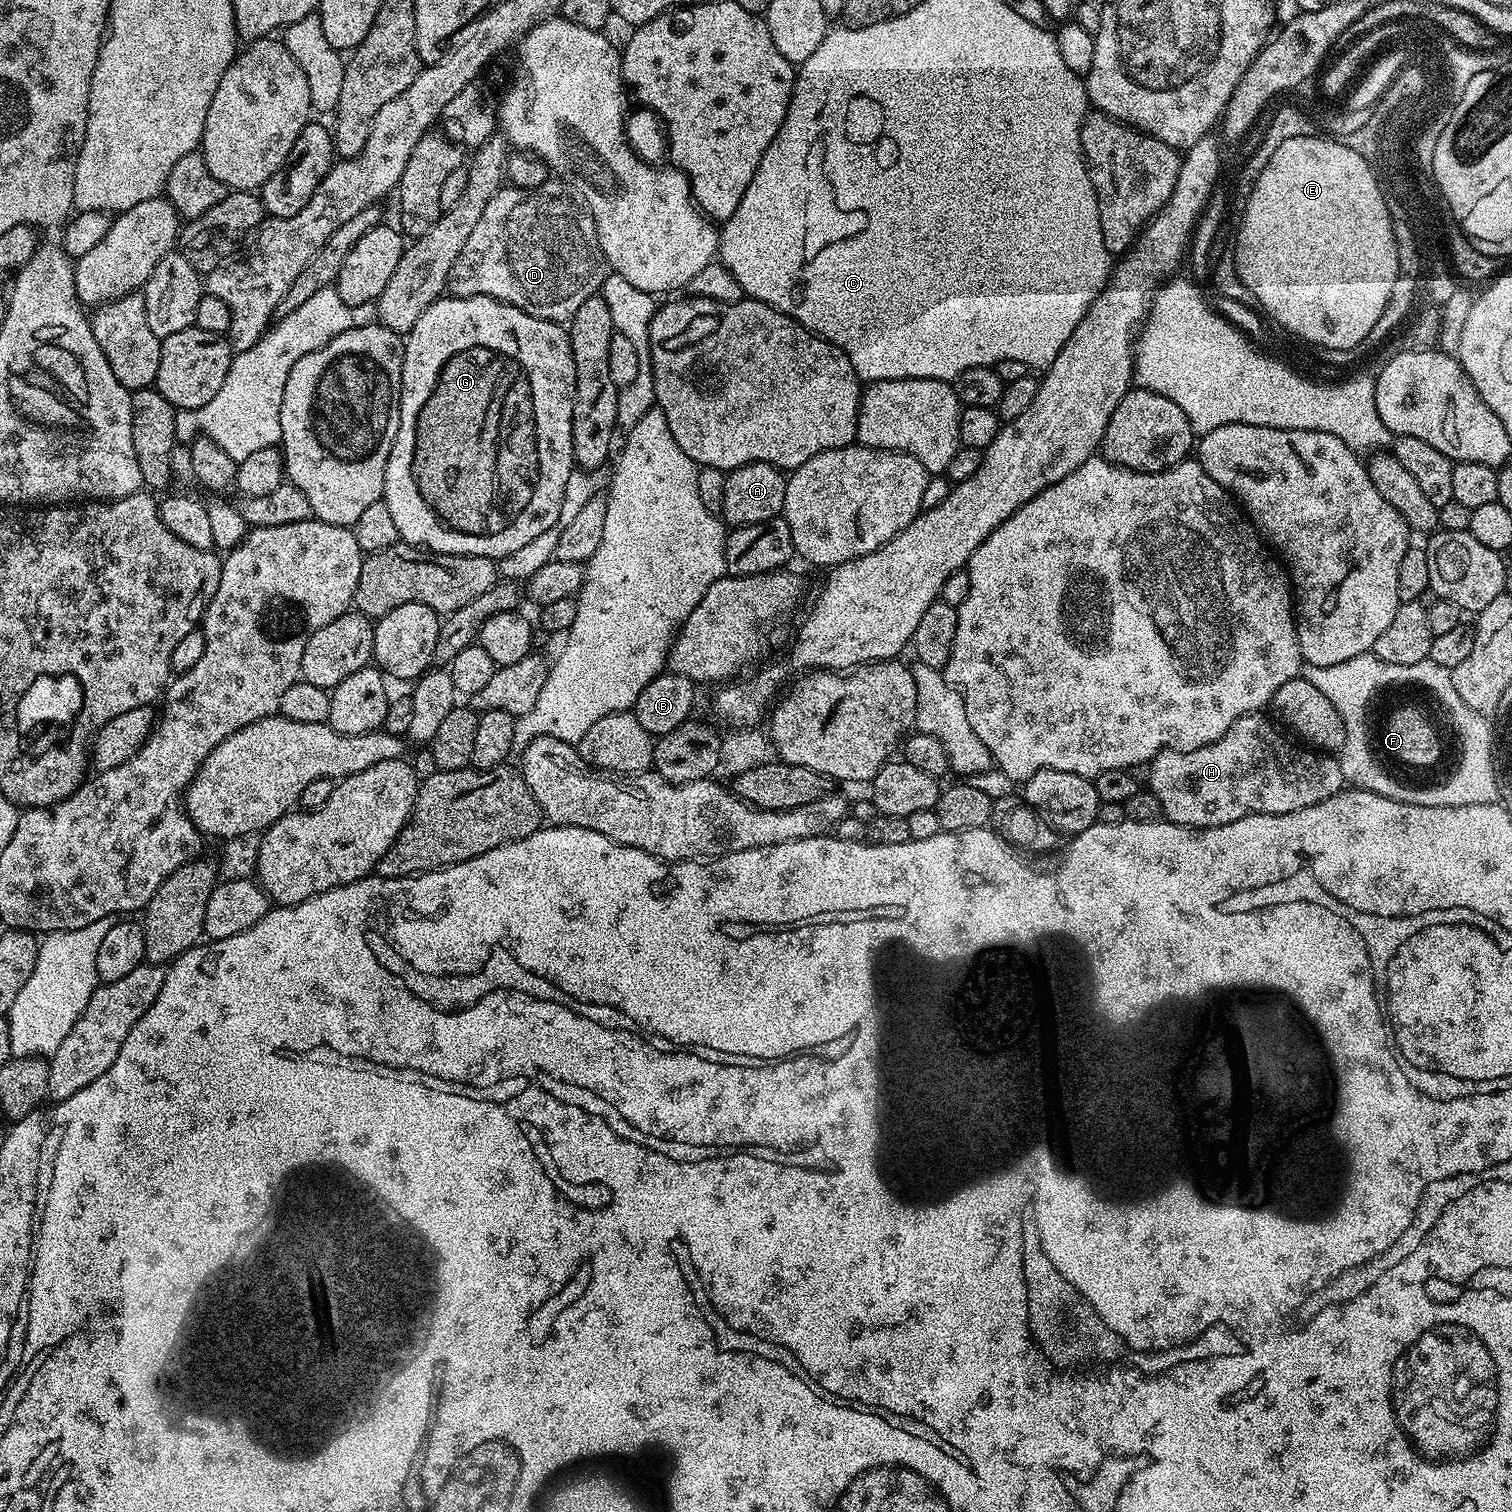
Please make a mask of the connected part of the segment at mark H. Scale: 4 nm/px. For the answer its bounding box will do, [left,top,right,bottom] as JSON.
[1147,714,1346,828]

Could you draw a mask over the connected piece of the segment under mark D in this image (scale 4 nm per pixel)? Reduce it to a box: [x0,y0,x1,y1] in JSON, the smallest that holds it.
[448,178,609,322]

